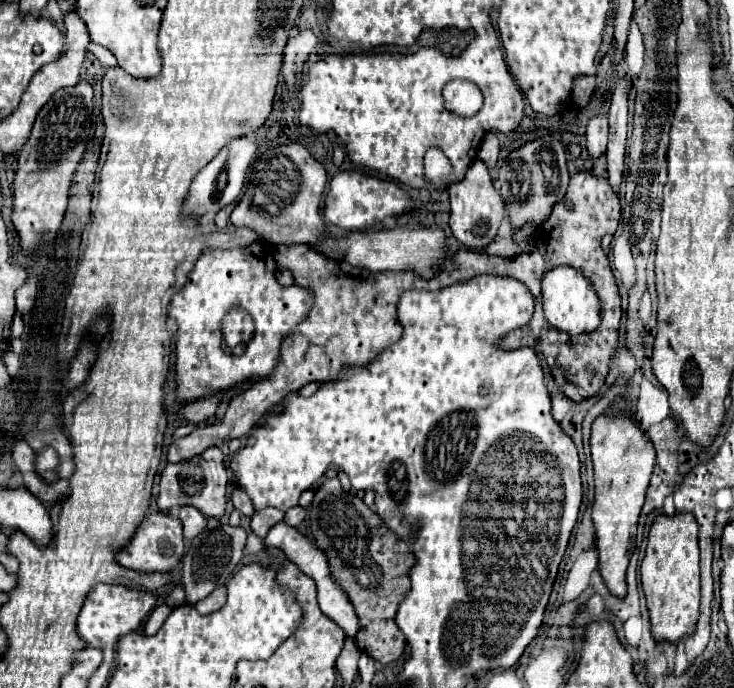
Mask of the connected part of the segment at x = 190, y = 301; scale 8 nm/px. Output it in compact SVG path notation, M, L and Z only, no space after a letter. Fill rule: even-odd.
M264 245L264 259L250 255L246 249L236 251L212 251L202 253L194 269L188 273L188 281L178 291L168 307L168 316L174 318L177 329L174 334L176 353L175 374L178 389L176 397L182 403L192 403L198 397L208 397L218 389L256 377L270 375L280 359L282 337L288 335L302 319L306 319L312 297L302 287L282 287L274 275L274 261L268 245ZM234 305L242 305L254 319L254 337L240 356L226 355L222 351L220 323L226 311Z

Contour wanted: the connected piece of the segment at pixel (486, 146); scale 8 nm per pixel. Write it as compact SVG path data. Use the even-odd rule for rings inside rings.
M488 133L484 137L480 153L478 153L478 159L482 159L488 169L496 167L496 135L494 133Z

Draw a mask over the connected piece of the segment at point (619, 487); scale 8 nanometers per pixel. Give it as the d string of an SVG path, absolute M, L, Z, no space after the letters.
M610 409L606 415L598 417L592 425L590 437L592 463L594 463L594 503L592 503L592 523L594 523L594 543L598 549L598 571L604 579L606 589L618 599L626 597L626 567L636 547L638 517L644 505L644 495L650 483L656 451L648 441L648 435L640 431L636 419L612 417Z

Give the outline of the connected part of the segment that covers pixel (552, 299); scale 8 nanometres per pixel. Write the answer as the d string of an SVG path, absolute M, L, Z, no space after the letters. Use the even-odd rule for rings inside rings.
M558 267L544 275L542 281L542 295L544 295L544 315L558 331L580 335L590 333L600 323L600 299L590 285L590 281L574 267Z

